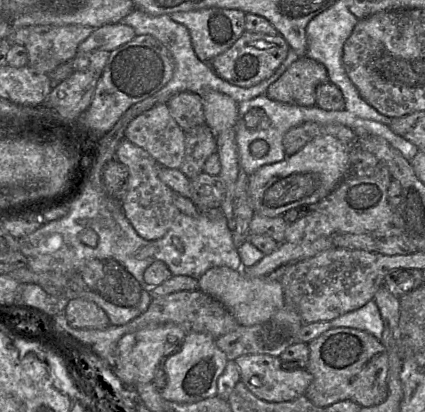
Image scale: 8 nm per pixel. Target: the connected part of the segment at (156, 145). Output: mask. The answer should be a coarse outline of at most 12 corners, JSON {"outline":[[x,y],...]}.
{"outline":[[167,104],[133,119],[125,138],[180,169],[185,133]]}

